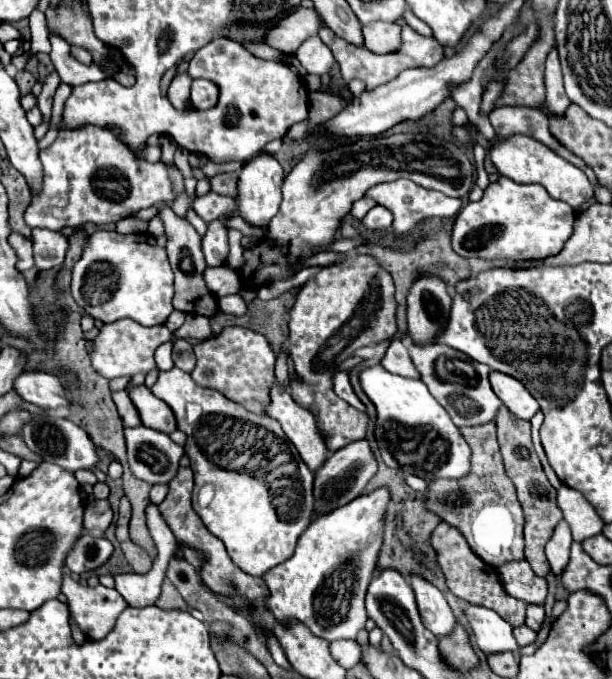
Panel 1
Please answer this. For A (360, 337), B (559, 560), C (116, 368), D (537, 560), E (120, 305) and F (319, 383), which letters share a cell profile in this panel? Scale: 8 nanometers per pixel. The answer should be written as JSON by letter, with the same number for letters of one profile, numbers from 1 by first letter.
{"A":1,"B":2,"C":3,"D":4,"E":5,"F":1}

